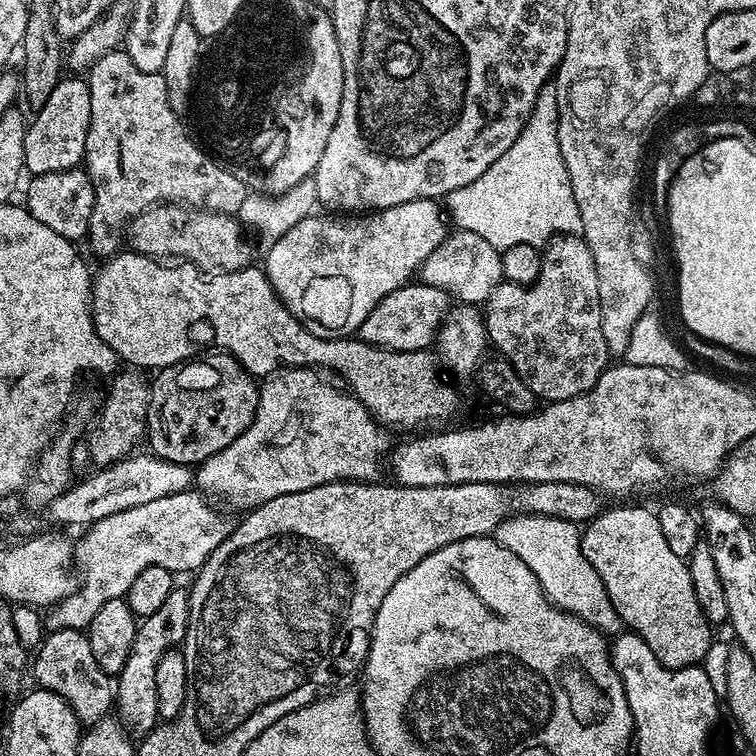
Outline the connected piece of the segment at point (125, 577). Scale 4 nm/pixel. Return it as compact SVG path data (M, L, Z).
M189 490L158 498L154 502L146 502L146 506L134 506L134 510L122 510L118 514L110 514L110 518L102 518L87 529L88 532L74 544L74 568L78 573L78 587L71 596L52 605L46 616L49 629L79 628L87 629L88 624L106 606L106 602L127 597L134 578L146 570L146 566L166 566L174 574L180 572L195 573L205 562L208 555L232 533L234 520L223 516L216 508L211 508L209 501L199 491Z

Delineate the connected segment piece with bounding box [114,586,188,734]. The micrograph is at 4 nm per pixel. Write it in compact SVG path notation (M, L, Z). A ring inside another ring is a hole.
M173 587L170 598L154 614L143 617L139 621L134 646L130 646L130 658L126 658L126 666L122 666L119 676L114 680L114 704L118 709L118 719L129 733L147 734L158 723L158 694L154 687L154 669L158 667L158 658L168 649L184 643L184 635L188 629L188 592Z

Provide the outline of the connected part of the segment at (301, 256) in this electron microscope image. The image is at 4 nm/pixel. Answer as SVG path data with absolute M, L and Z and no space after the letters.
M436 200L402 202L402 206L390 206L367 214L313 214L307 216L294 230L286 230L282 238L267 245L268 257L262 267L270 286L278 298L294 314L310 334L327 340L339 340L359 333L362 322L394 290L409 283L419 273L430 254L437 250L450 232L450 224Z

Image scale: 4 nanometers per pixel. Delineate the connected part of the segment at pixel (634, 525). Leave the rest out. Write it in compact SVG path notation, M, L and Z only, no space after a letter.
M605 507L596 517L583 525L580 534L582 554L602 578L606 594L618 614L621 625L641 636L654 650L654 658L668 668L691 668L701 663L700 659L712 648L713 625L708 623L702 606L694 594L694 582L685 557L673 554L666 546L666 538L658 527L655 511L648 508L608 508Z

